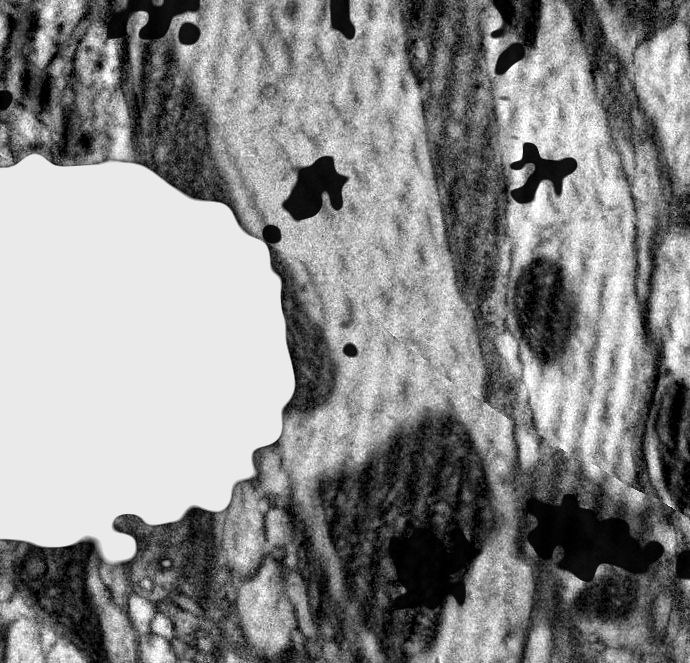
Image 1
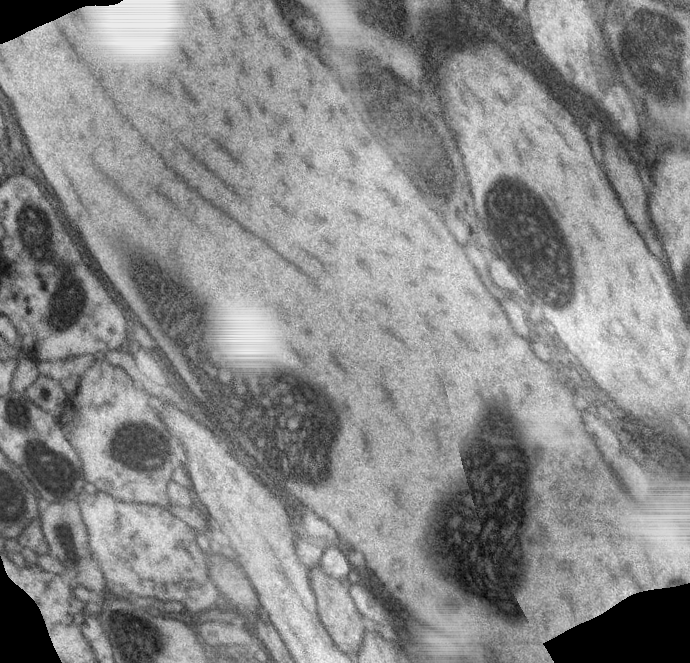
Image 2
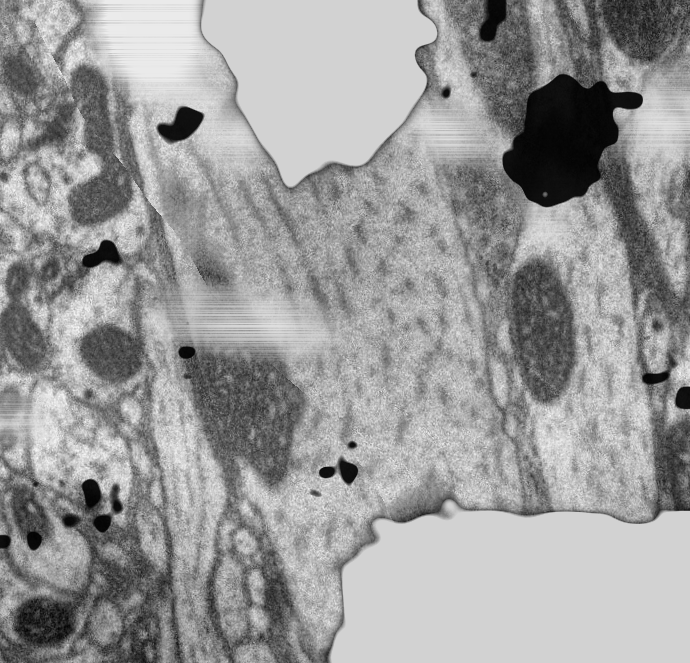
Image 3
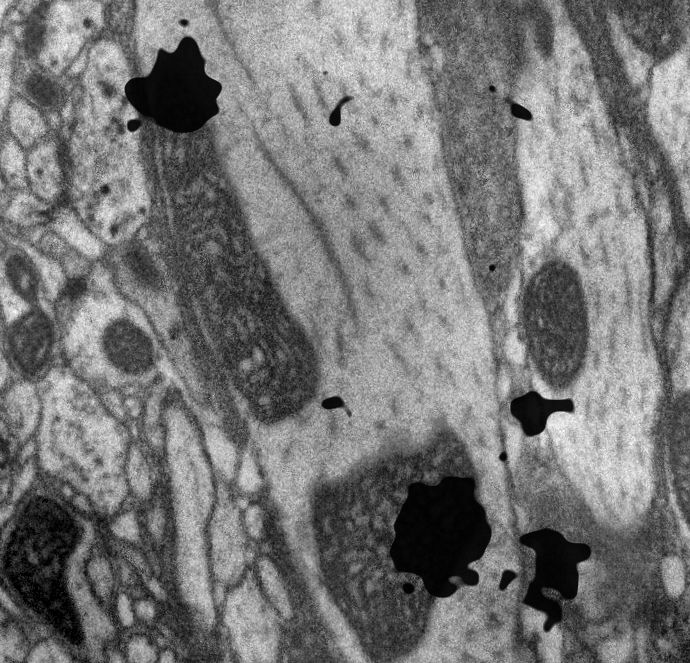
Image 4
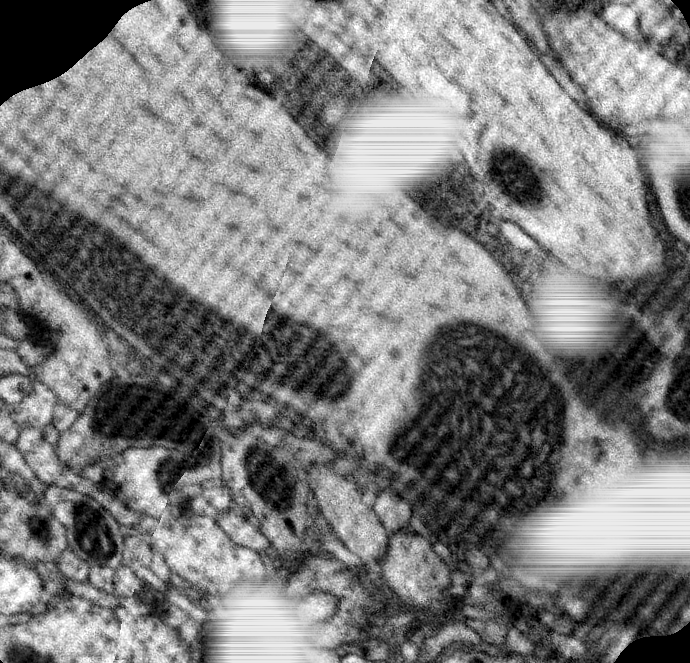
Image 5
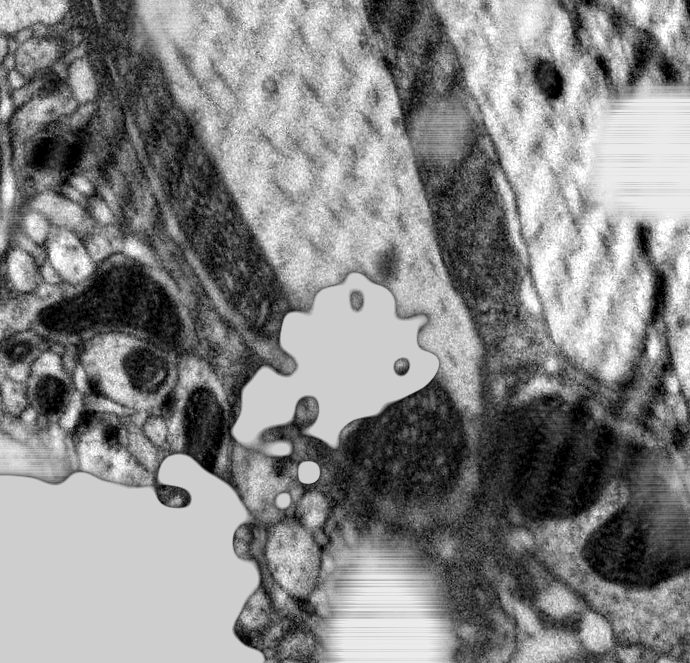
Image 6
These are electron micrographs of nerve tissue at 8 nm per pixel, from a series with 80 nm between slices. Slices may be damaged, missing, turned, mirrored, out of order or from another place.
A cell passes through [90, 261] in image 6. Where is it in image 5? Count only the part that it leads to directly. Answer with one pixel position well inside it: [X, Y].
[38, 409]

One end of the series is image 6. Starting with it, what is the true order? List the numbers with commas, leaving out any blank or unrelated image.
6, 5, 1, 4, 2, 3

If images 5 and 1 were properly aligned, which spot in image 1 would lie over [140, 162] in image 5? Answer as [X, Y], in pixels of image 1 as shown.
[272, 57]

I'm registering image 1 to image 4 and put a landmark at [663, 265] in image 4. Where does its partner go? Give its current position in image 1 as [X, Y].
[648, 257]

